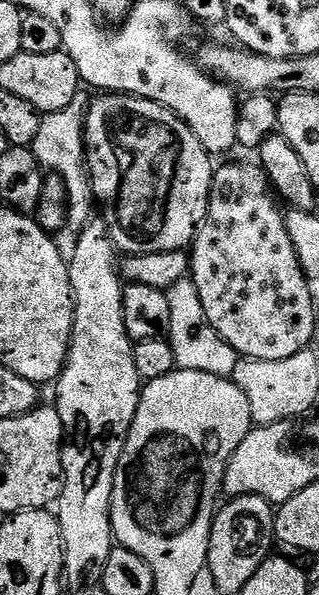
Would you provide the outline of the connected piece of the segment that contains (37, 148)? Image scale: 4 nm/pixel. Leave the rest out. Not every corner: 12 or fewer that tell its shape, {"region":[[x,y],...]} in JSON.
{"region":[[85,101],[43,114],[29,146],[67,188],[66,228],[97,213],[84,141]]}

